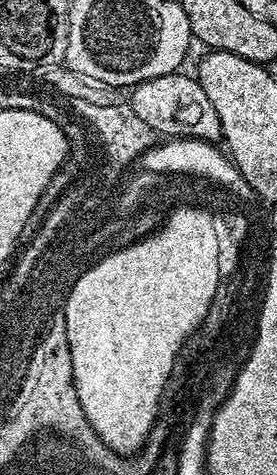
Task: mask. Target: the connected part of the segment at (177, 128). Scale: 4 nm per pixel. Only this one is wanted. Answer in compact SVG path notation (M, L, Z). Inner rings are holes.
M185 71L159 75L155 79L147 79L143 83L132 86L131 93L133 93L131 107L135 111L135 115L139 115L139 119L143 119L143 123L147 123L147 127L151 127L154 134L161 136L162 133L161 137L165 139L189 138L210 143L222 140L219 111L215 111L215 103L211 103L211 99L207 99L207 91L203 91L201 82L197 80L196 76L189 74L188 77Z

